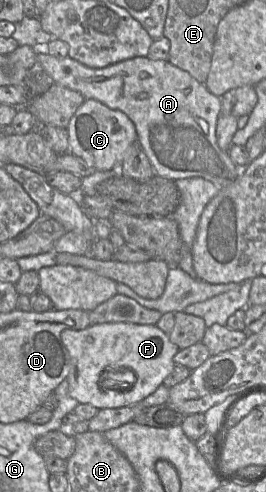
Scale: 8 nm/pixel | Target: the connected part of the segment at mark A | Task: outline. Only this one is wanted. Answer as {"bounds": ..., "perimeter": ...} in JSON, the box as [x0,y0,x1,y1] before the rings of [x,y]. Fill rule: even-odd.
{"bounds":[37,50,242,188],"perimeter":[[[39,50],[37,66],[49,75],[54,83],[79,92],[85,100],[95,99],[111,109],[124,112],[135,124],[138,141],[155,175],[171,180],[201,177],[219,188],[232,184],[240,175],[242,168],[232,161],[228,151],[222,150],[217,142],[216,127],[221,114],[221,98],[212,94],[205,84],[197,81],[187,71],[172,65],[168,60],[135,57],[105,68],[90,68],[69,56],[57,58],[45,50]]]}

